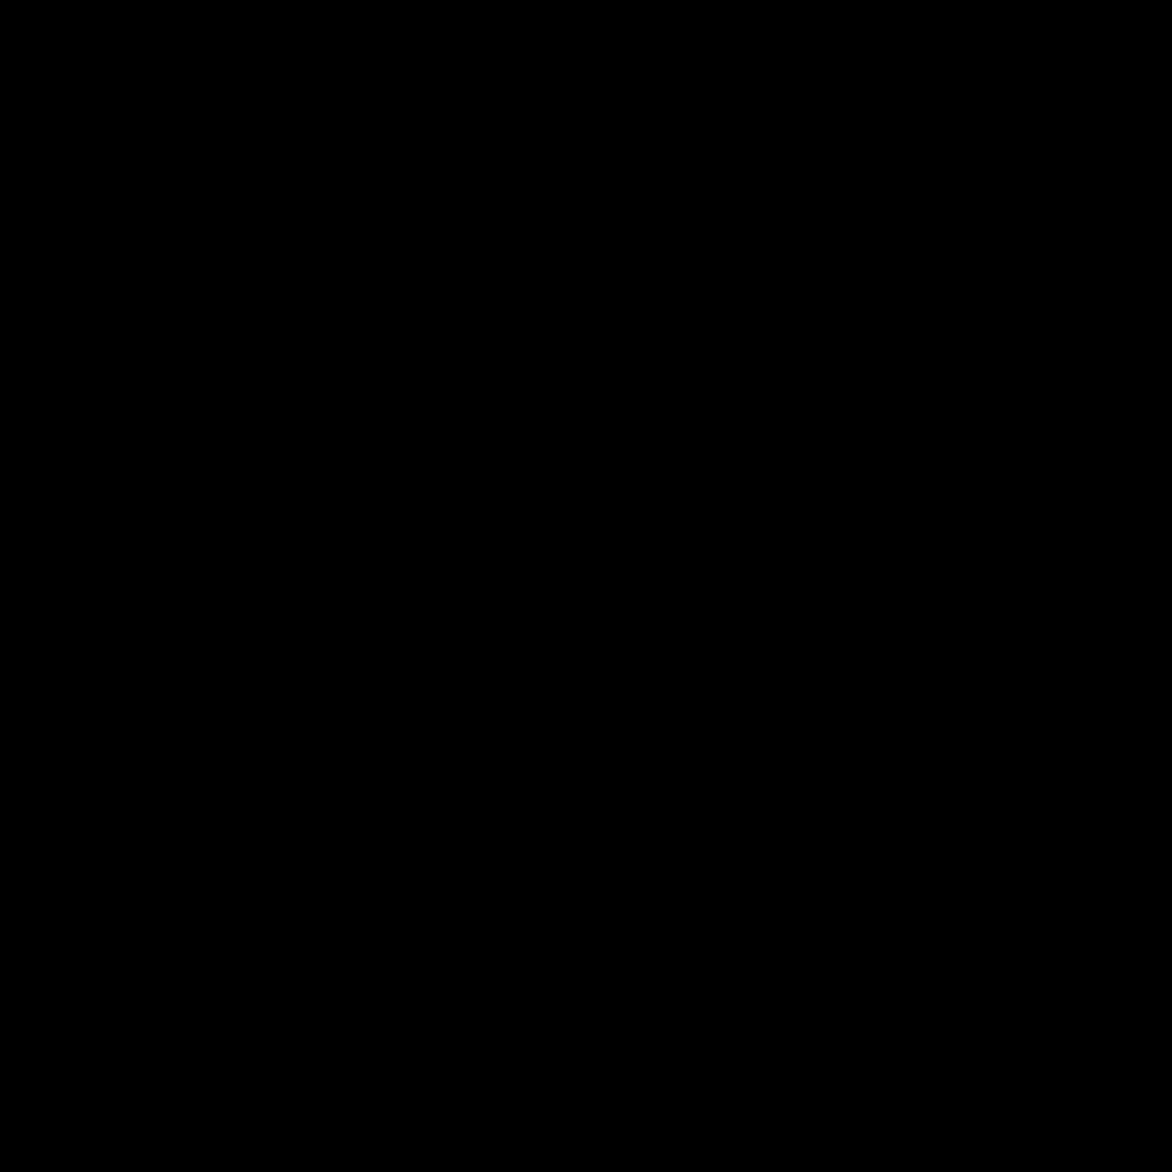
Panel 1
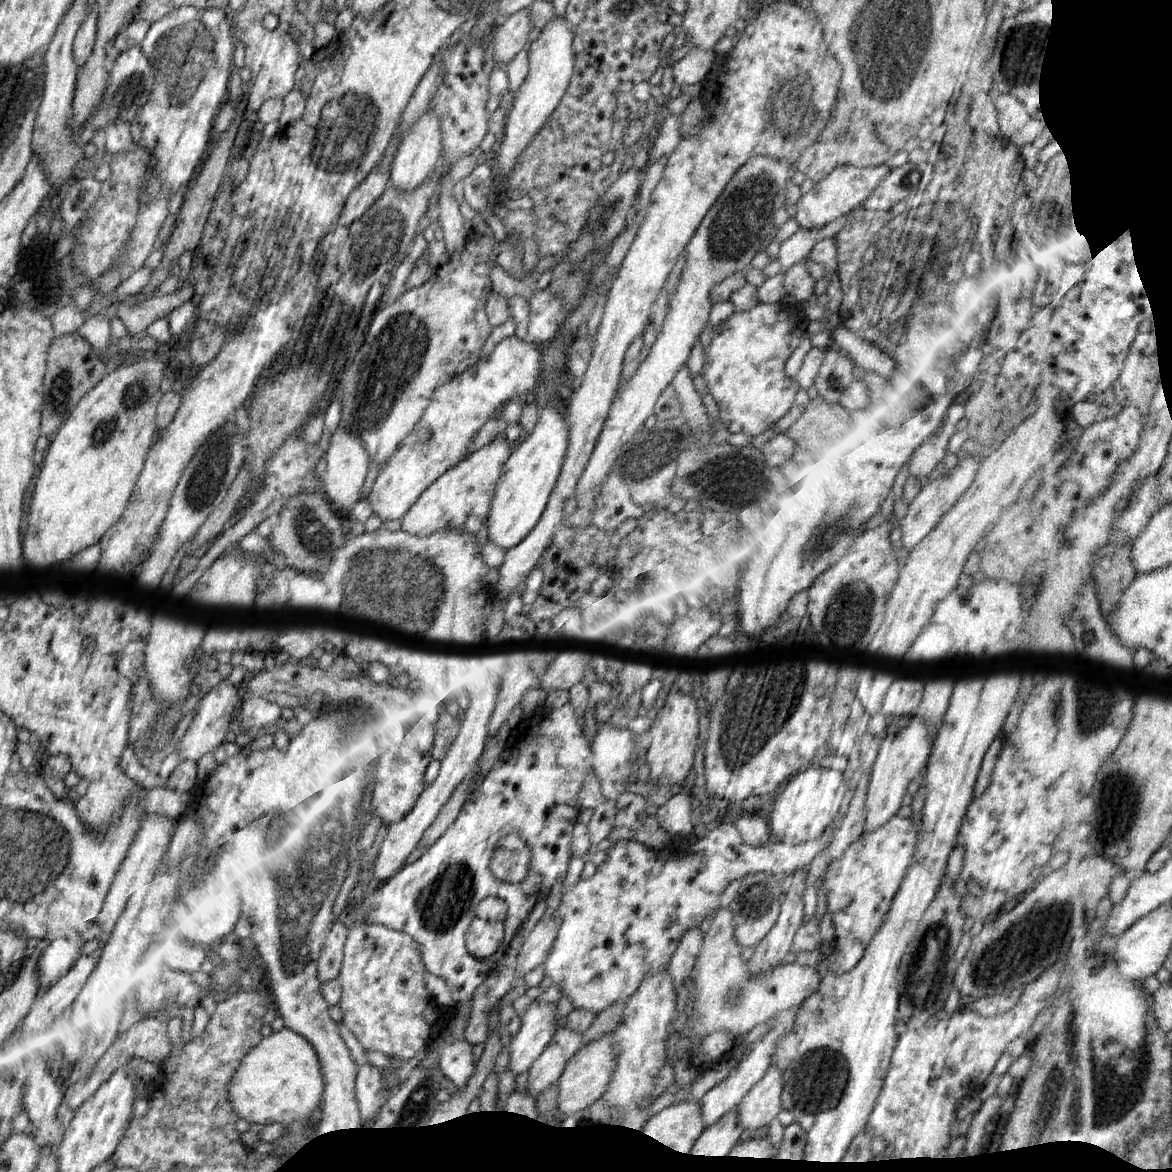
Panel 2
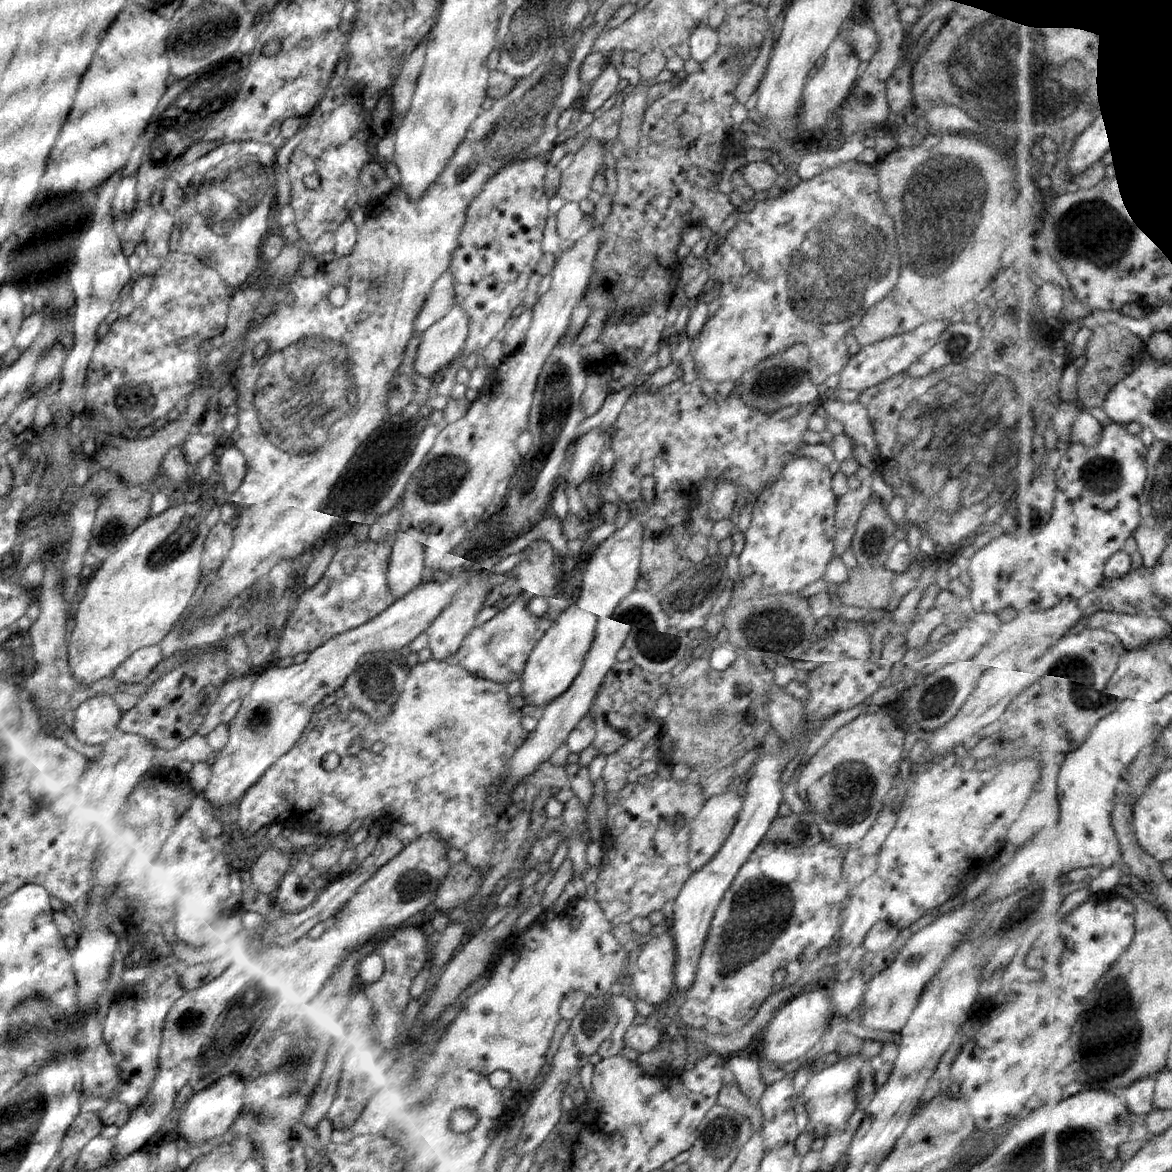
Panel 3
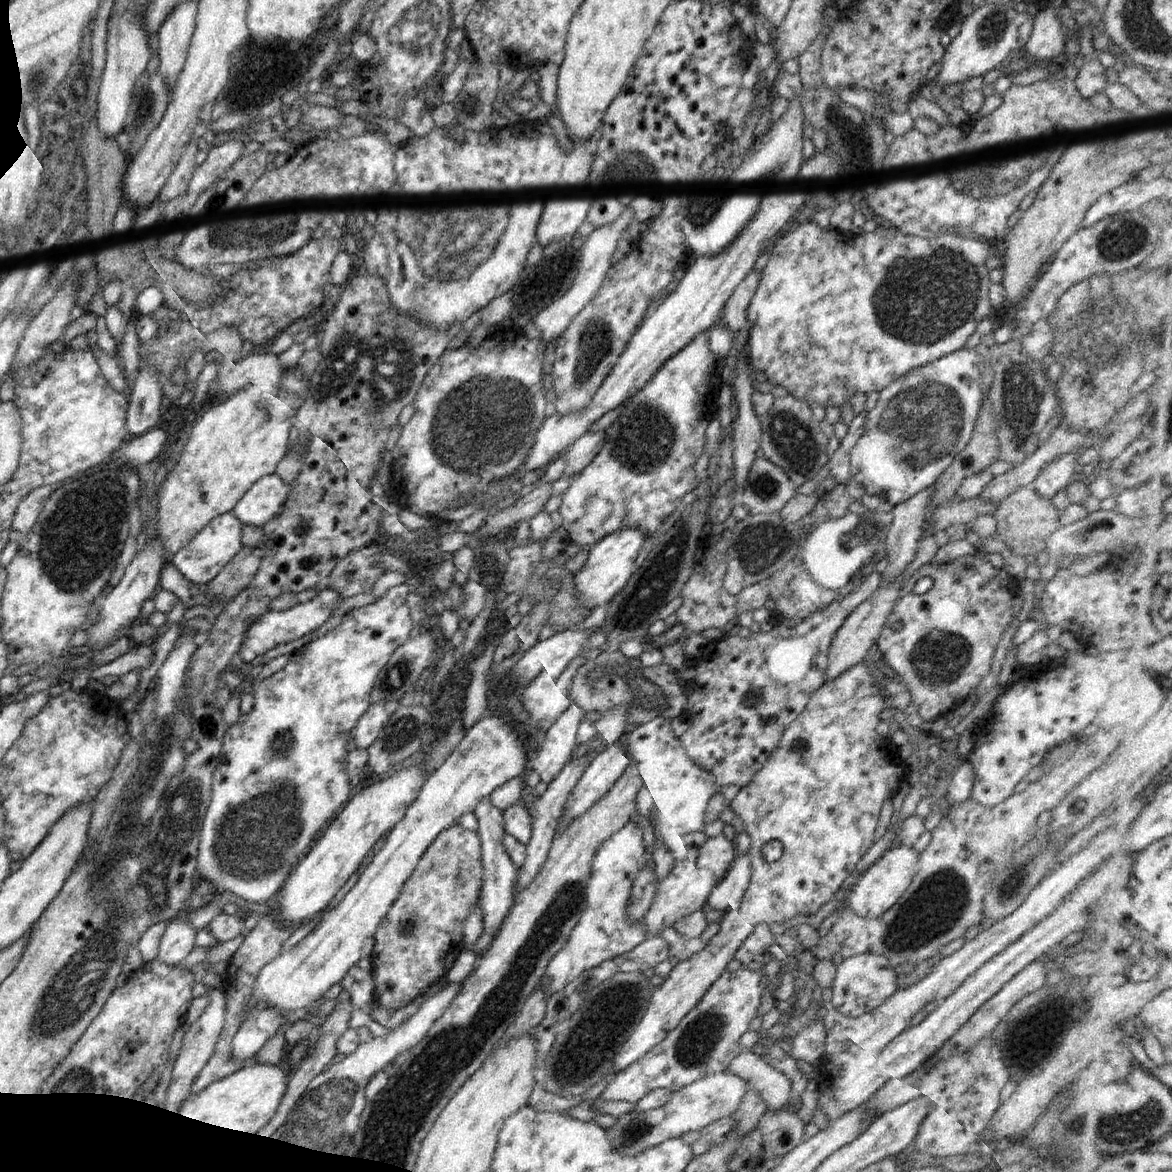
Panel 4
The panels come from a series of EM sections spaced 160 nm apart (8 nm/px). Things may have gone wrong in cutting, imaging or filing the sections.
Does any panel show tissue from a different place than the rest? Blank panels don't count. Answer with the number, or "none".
none

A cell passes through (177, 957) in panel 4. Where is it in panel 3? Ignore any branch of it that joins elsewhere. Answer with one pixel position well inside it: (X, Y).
(98, 1154)

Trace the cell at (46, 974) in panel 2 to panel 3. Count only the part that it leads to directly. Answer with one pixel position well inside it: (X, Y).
(87, 1126)

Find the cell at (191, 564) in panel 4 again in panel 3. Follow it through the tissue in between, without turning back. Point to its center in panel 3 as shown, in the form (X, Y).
(97, 720)

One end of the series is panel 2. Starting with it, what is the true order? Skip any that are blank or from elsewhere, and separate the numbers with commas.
2, 3, 4

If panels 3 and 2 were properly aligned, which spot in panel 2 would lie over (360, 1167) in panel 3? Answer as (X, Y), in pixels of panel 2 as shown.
(372, 953)

